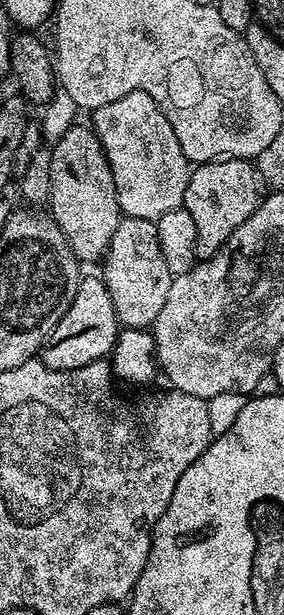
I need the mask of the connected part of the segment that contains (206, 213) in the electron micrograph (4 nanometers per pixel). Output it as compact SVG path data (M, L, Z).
M244 157L206 161L190 172L183 208L189 212L191 219L195 219L198 258L214 257L230 235L251 219L263 200L260 188L256 164Z

